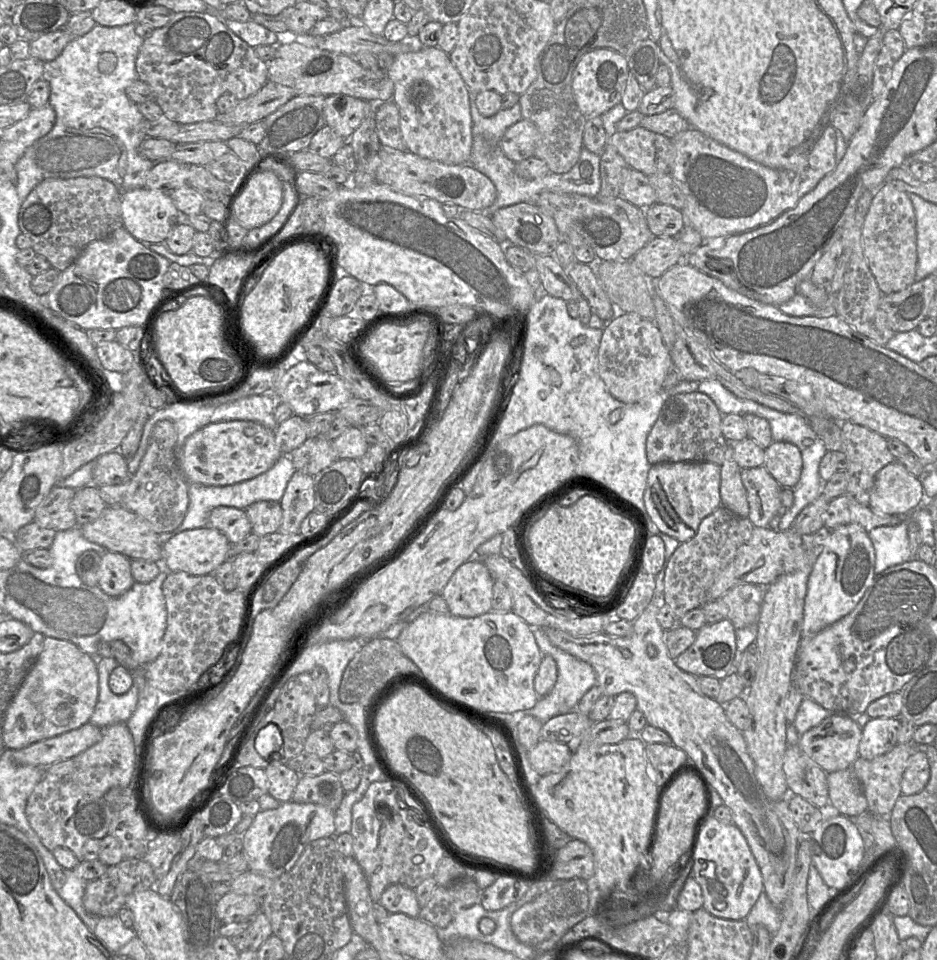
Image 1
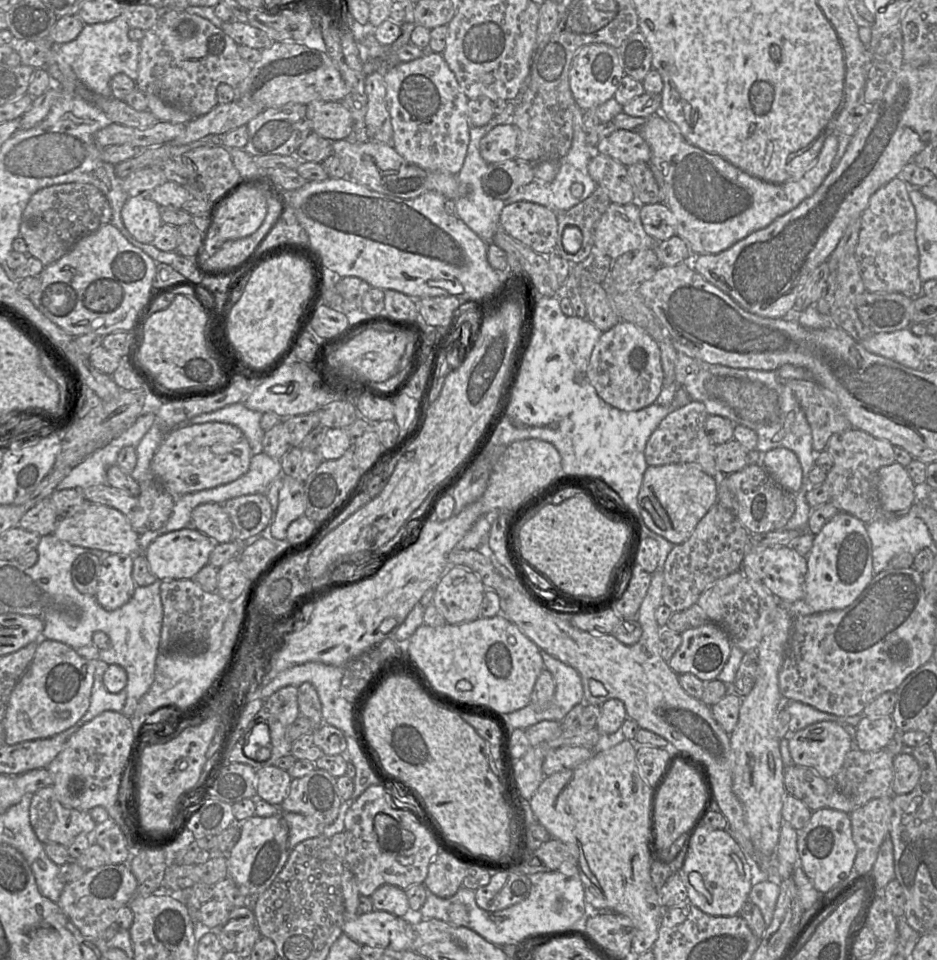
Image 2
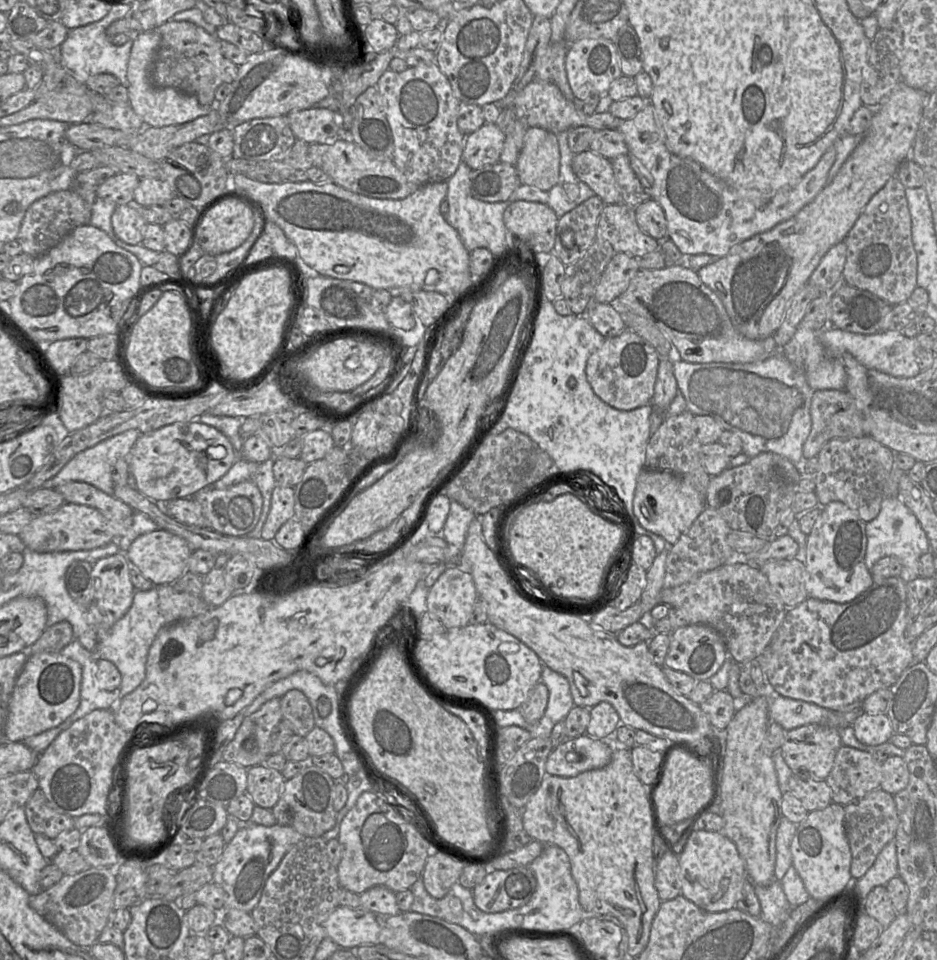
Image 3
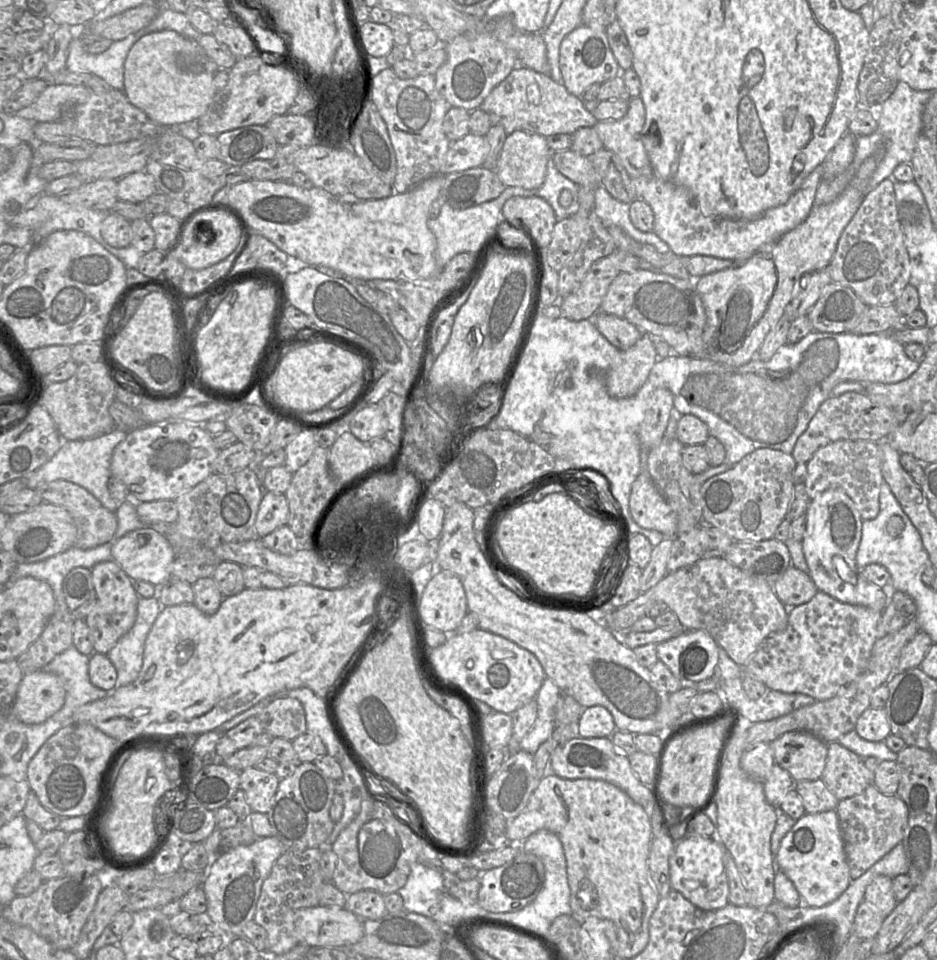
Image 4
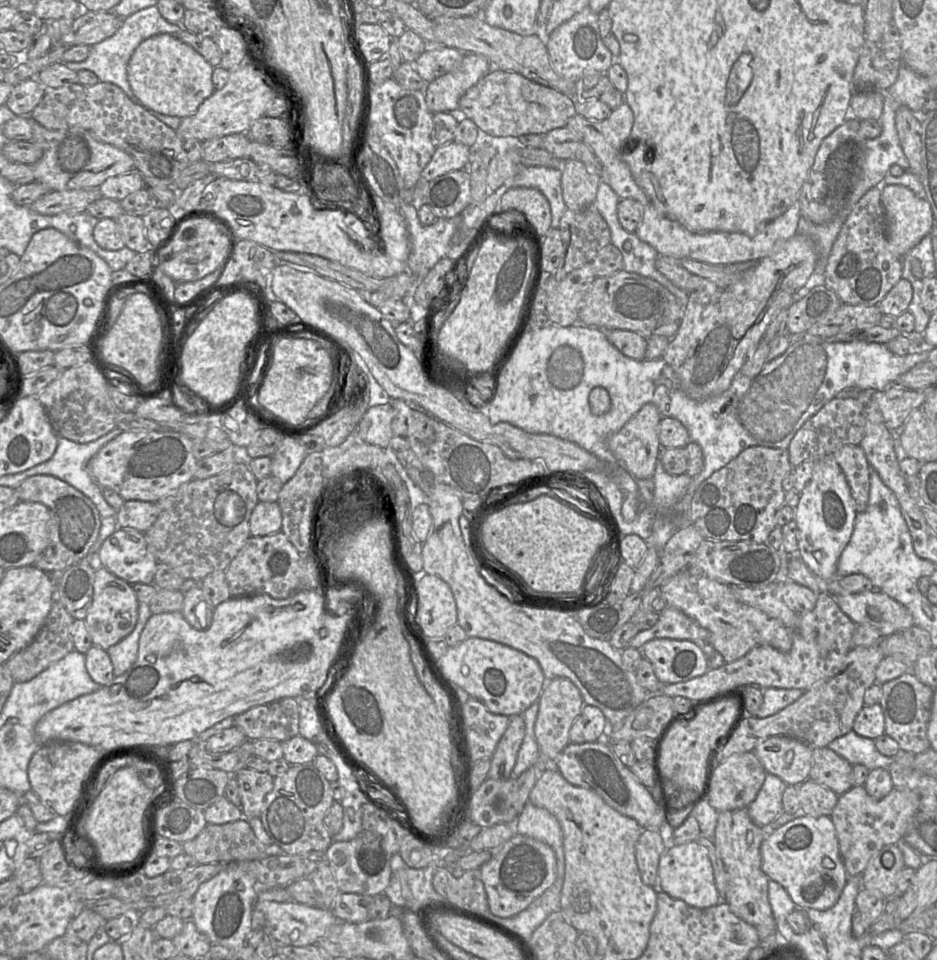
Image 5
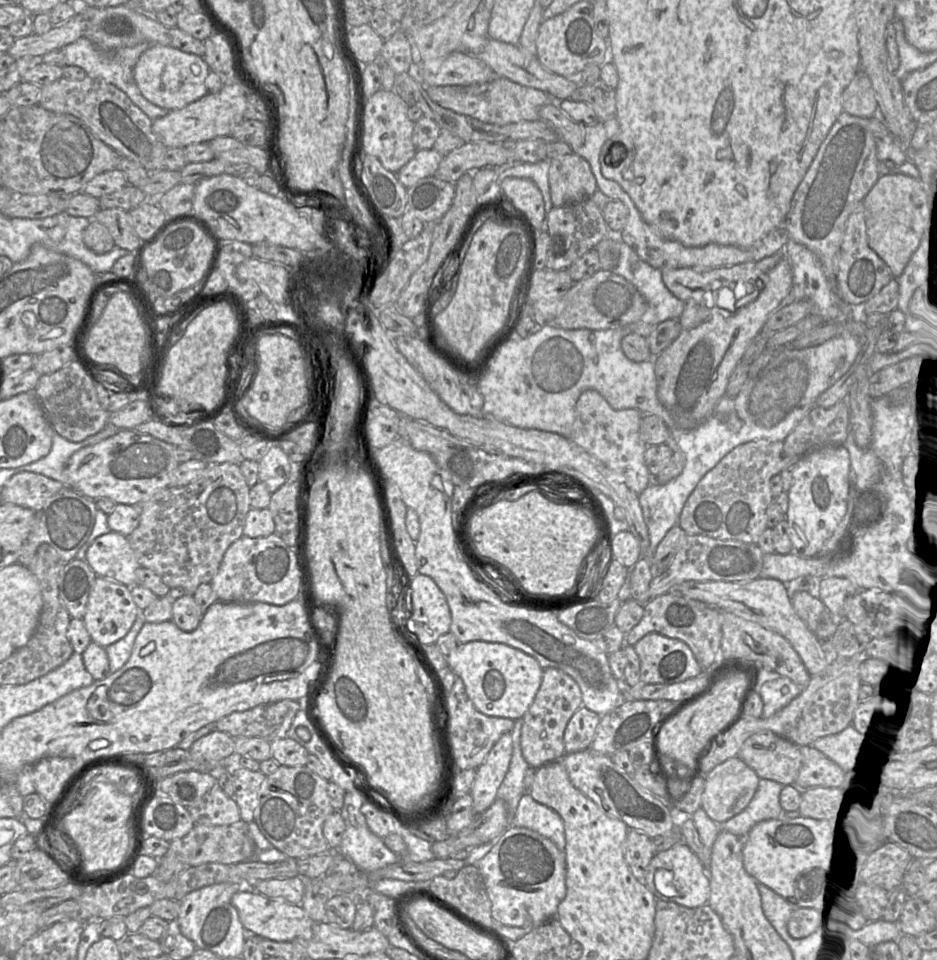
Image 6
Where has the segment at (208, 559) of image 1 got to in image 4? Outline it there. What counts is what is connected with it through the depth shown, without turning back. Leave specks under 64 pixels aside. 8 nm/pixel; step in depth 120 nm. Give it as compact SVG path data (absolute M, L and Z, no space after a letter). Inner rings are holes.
M144 527L126 533L112 542L112 558L124 572L135 580L143 580L154 586L163 586L171 577L171 564L175 558L167 538L151 527Z

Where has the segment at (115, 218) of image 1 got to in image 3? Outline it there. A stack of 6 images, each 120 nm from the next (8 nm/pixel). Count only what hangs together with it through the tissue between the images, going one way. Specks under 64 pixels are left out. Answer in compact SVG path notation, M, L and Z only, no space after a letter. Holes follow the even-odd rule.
M68 189L50 193L30 205L23 218L17 241L22 252L38 257L56 246L73 229L88 225L91 218L90 206L76 190Z

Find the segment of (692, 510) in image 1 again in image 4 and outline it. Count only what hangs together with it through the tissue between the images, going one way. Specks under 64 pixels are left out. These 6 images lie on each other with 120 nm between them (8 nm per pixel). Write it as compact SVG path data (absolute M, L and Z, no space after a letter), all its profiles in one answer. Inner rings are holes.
M641 472L634 480L629 510L631 517L640 527L656 530L665 538L676 535L676 514L656 488L648 472Z

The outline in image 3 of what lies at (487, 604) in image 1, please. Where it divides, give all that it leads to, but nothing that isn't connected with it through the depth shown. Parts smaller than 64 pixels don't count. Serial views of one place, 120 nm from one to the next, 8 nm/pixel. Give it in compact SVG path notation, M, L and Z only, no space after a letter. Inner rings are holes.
M447 565L435 584L428 590L427 612L438 618L445 629L469 625L477 590L472 575L466 569Z

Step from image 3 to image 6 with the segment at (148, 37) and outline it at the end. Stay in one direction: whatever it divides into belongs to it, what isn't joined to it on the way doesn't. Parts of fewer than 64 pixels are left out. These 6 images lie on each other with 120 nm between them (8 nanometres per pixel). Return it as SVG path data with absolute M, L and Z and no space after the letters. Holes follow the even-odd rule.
M156 44L140 56L133 69L133 78L145 99L158 107L173 111L208 94L205 80L210 71L203 57Z

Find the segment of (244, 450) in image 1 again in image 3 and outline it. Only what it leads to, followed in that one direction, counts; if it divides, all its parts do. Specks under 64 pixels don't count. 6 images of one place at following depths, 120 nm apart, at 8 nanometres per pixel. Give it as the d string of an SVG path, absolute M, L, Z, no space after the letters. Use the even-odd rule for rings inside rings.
M189 421L142 433L124 458L129 474L135 479L135 488L149 499L164 504L192 497L219 480L238 459L238 454L218 429L199 421Z

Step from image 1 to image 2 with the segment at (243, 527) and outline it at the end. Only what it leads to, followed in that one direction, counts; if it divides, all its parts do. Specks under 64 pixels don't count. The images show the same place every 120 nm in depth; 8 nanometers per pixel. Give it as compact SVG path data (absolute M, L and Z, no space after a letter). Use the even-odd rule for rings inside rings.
M204 503L195 507L191 514L191 525L216 543L233 540L233 523L219 503Z

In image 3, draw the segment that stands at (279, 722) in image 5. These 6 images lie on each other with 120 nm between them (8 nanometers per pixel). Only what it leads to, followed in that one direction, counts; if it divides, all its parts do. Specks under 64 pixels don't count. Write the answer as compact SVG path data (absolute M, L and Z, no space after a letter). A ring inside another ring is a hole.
M292 689L281 698L281 711L283 719L288 720L292 724L292 729L296 735L306 737L316 726L312 706L307 696L301 690Z

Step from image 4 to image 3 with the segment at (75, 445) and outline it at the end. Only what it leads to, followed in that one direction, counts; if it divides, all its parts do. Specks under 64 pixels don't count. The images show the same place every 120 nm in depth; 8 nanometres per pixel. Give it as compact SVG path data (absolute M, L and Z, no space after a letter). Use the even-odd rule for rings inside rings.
M129 429L77 453L54 477L45 481L41 488L54 489L68 482L85 482L108 495L113 495L112 467L118 459L127 457L130 449L141 434L137 429Z

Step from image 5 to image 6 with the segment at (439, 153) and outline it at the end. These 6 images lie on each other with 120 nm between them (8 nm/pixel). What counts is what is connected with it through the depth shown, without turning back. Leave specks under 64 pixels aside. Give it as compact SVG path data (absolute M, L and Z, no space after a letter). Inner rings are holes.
M434 149L417 150L414 157L396 176L405 188L409 188L423 178L434 176L443 157Z

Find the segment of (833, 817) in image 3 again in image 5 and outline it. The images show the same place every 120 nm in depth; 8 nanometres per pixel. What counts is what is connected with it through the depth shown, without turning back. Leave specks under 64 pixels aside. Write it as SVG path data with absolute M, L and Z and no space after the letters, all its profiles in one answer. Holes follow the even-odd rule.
M803 815L766 834L760 853L763 872L769 880L779 883L802 909L830 909L837 903L849 878L829 816Z

